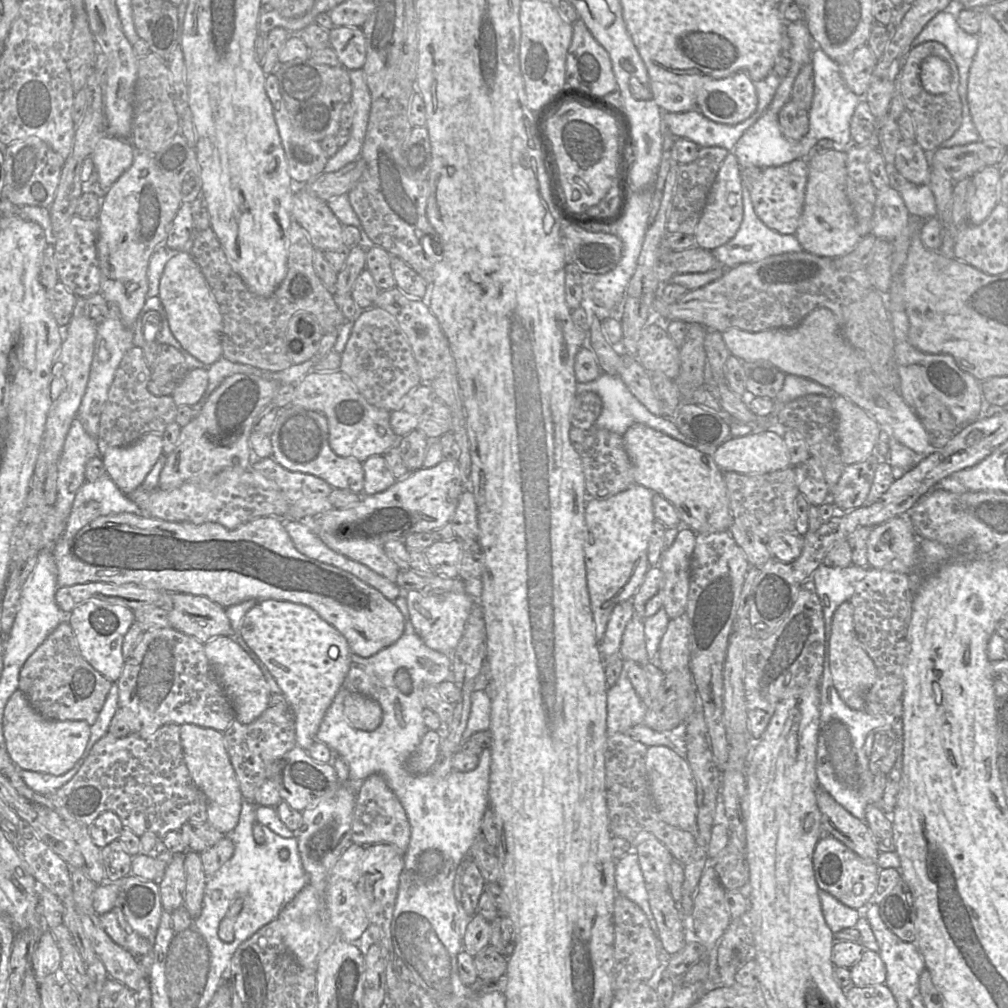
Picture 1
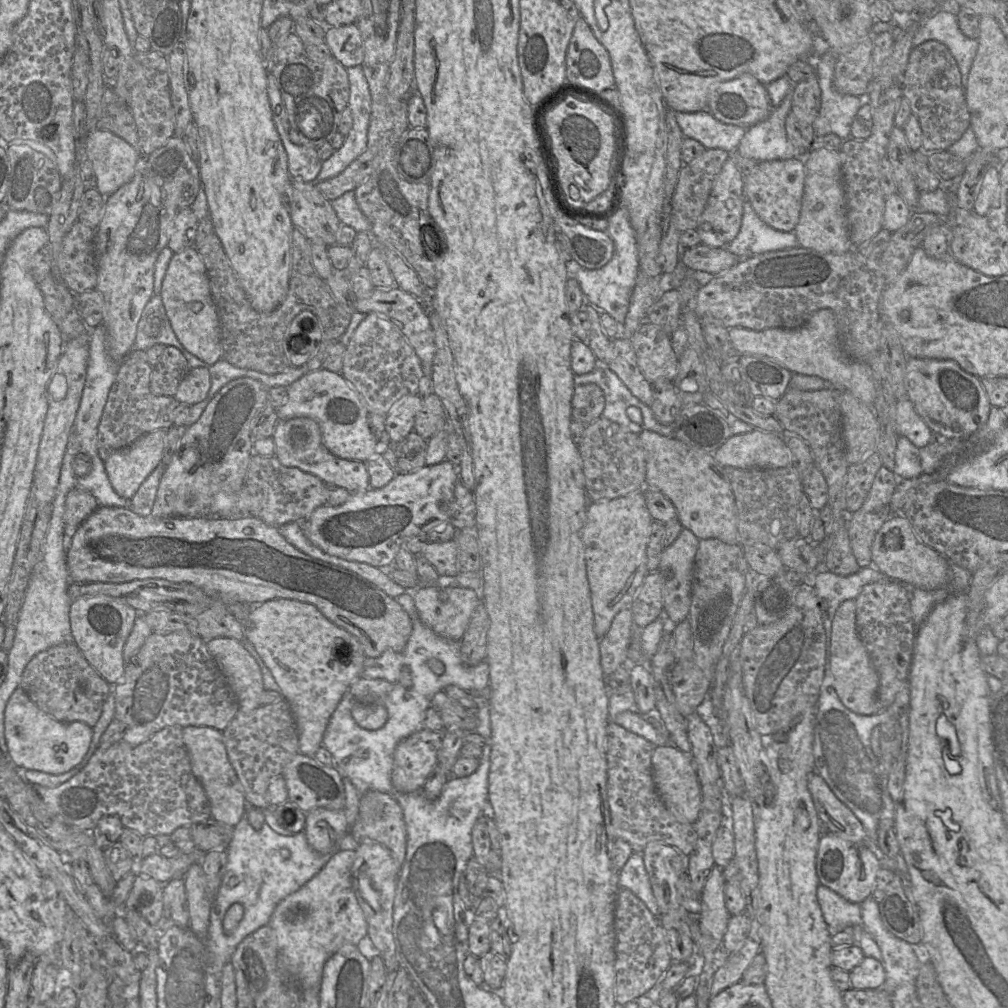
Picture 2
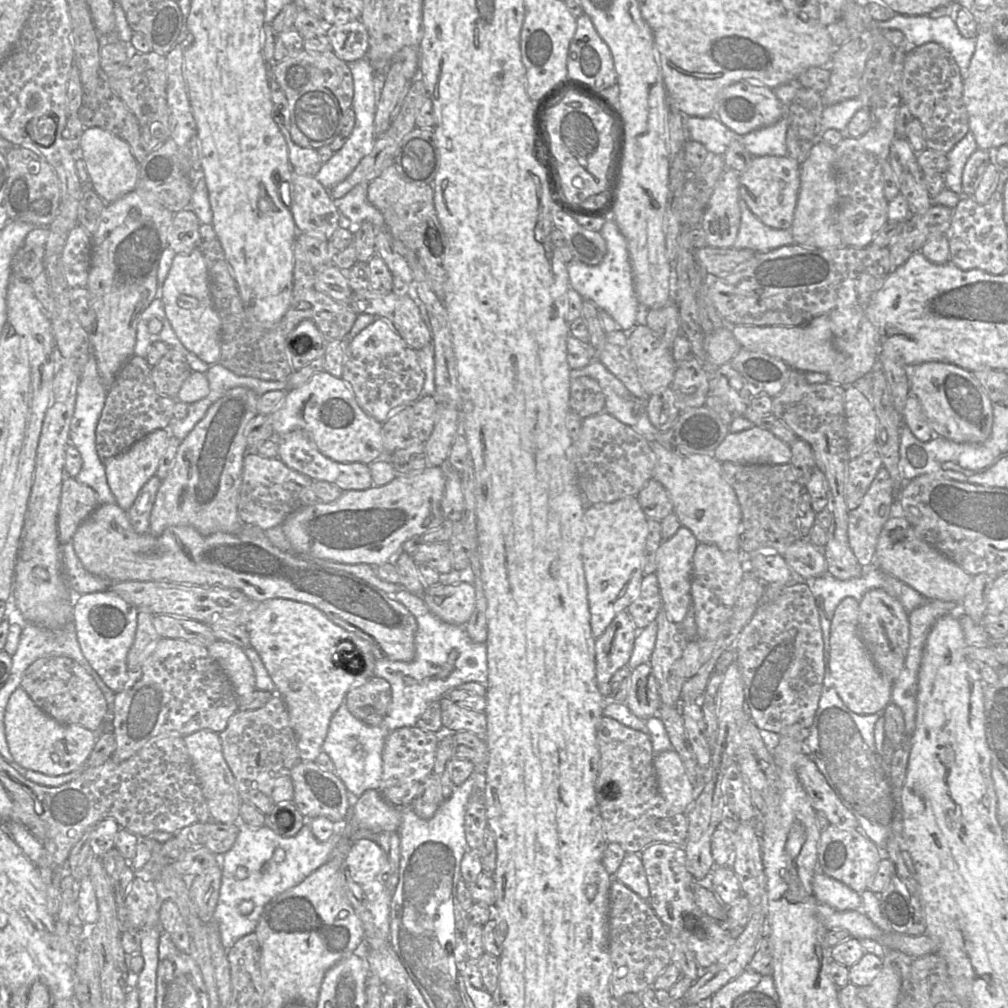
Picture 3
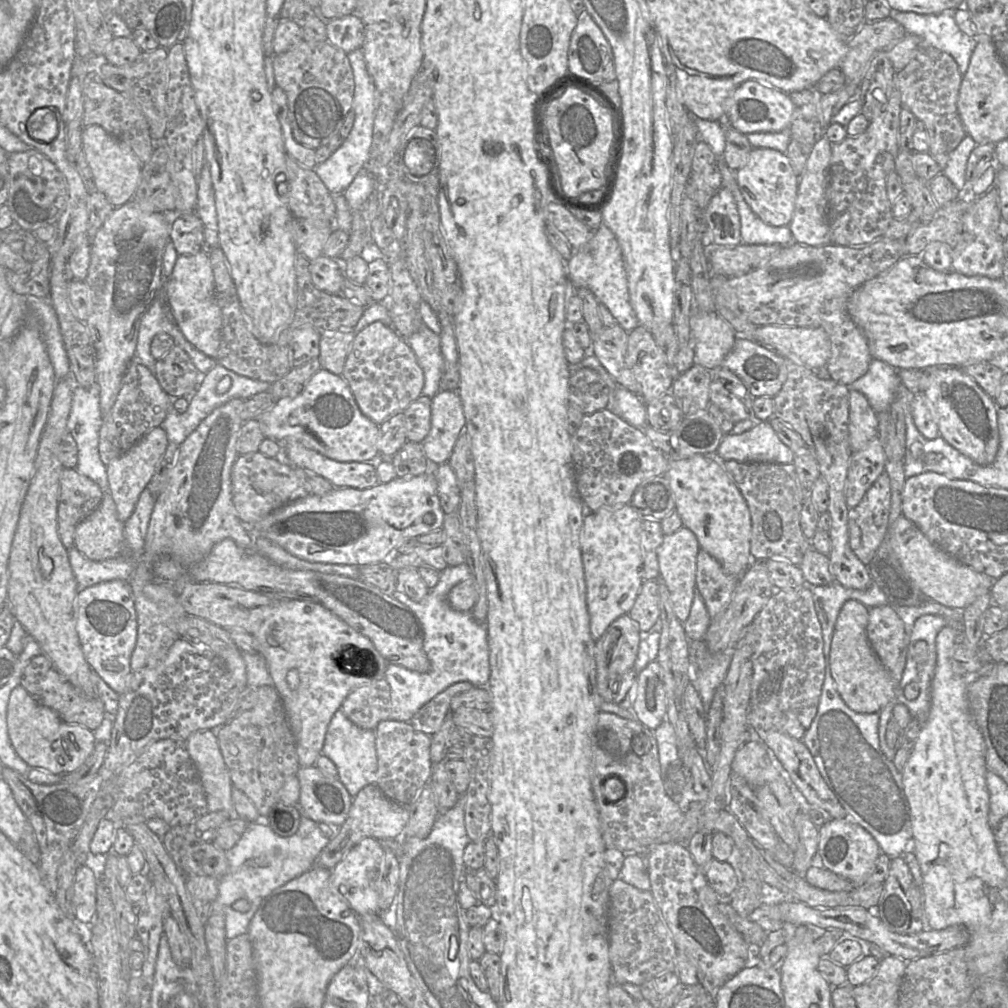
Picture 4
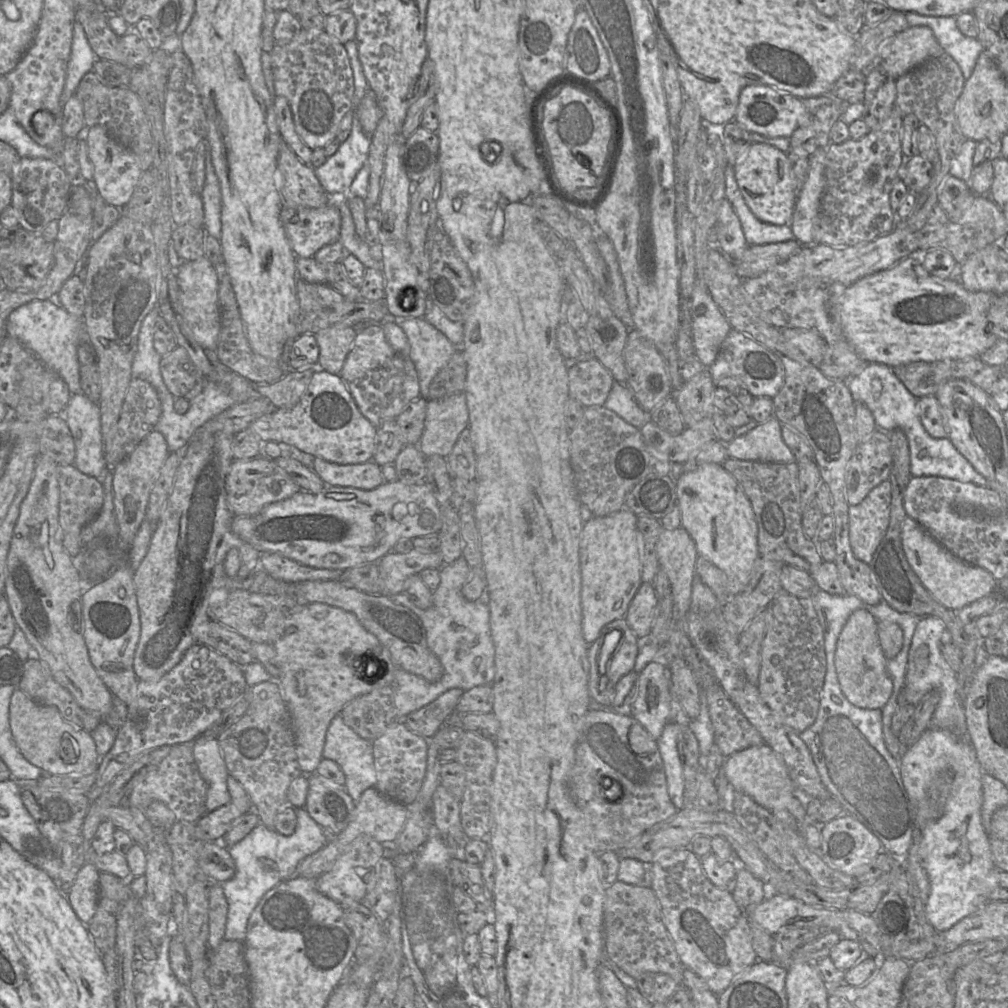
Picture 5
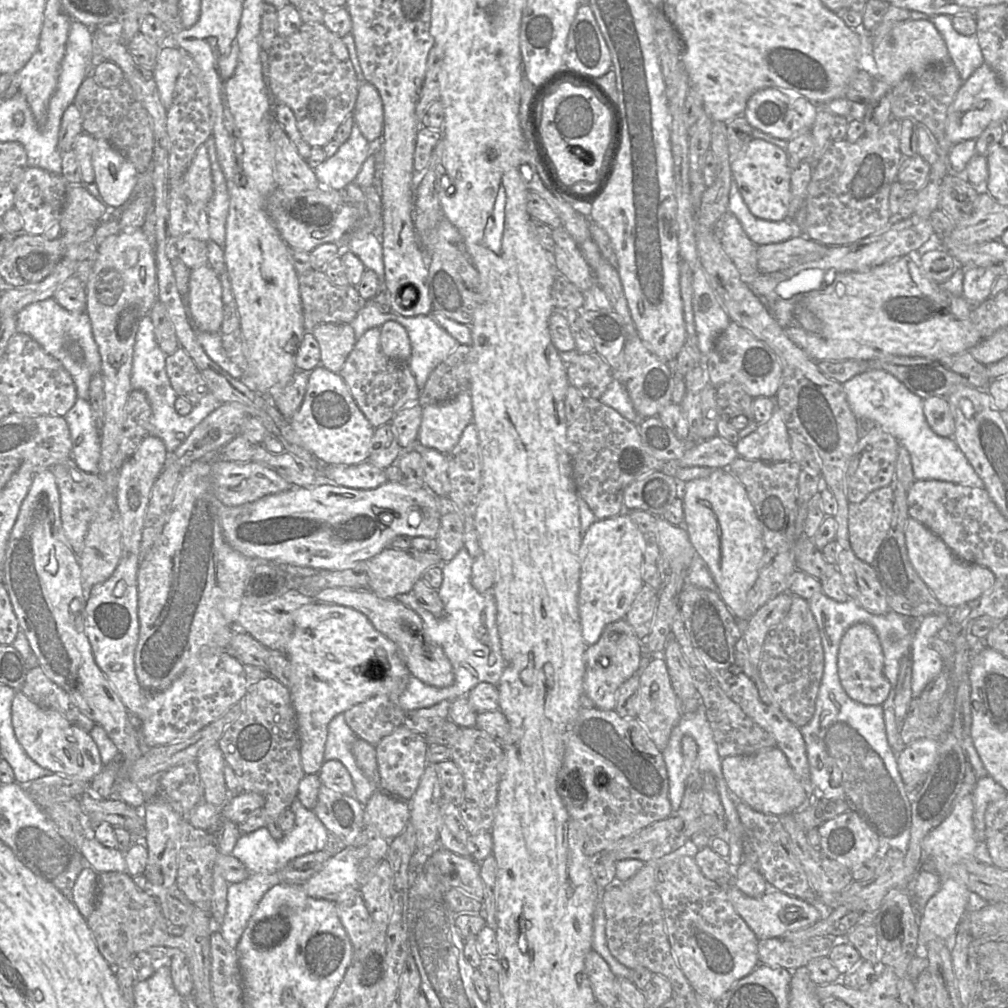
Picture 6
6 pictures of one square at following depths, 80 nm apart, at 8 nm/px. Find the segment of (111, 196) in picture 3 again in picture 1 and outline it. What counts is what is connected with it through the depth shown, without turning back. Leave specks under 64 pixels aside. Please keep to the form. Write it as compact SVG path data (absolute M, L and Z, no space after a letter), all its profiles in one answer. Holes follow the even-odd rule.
M103 134L96 142L90 155L94 170L98 173L98 182L103 189L109 189L117 179L132 165L136 150L131 141Z

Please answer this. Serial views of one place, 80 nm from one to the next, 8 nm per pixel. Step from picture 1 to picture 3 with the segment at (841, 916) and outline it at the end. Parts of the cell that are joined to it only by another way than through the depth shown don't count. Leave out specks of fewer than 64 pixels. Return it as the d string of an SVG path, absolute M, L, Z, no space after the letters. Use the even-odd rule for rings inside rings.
M821 872L812 880L816 900L833 911L854 910L862 912L861 894L856 893L844 883Z

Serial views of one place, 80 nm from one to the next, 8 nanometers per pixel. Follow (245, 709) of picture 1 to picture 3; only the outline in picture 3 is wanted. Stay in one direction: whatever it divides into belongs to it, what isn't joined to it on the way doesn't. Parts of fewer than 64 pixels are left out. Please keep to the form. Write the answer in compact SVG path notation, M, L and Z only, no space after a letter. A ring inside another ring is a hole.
M217 639L207 649L226 673L237 699L250 696L257 689L253 666L243 648Z

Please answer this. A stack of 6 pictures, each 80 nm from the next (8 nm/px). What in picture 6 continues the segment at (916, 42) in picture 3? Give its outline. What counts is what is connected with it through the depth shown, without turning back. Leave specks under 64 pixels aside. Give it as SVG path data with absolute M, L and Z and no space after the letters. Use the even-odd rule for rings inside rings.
M911 11L912 20L928 20L943 37L949 52L951 62L956 66L962 79L966 81L972 73L985 63L976 34L965 36L959 34L953 27L952 17L945 14L927 15Z

